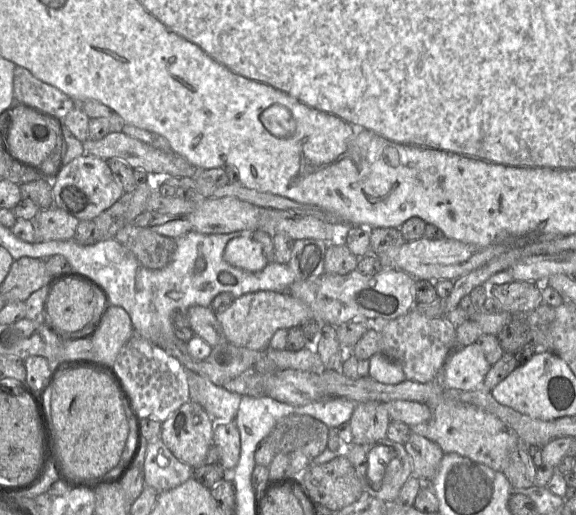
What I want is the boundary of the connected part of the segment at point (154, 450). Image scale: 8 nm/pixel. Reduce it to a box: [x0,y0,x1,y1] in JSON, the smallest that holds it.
[143,438,193,492]

